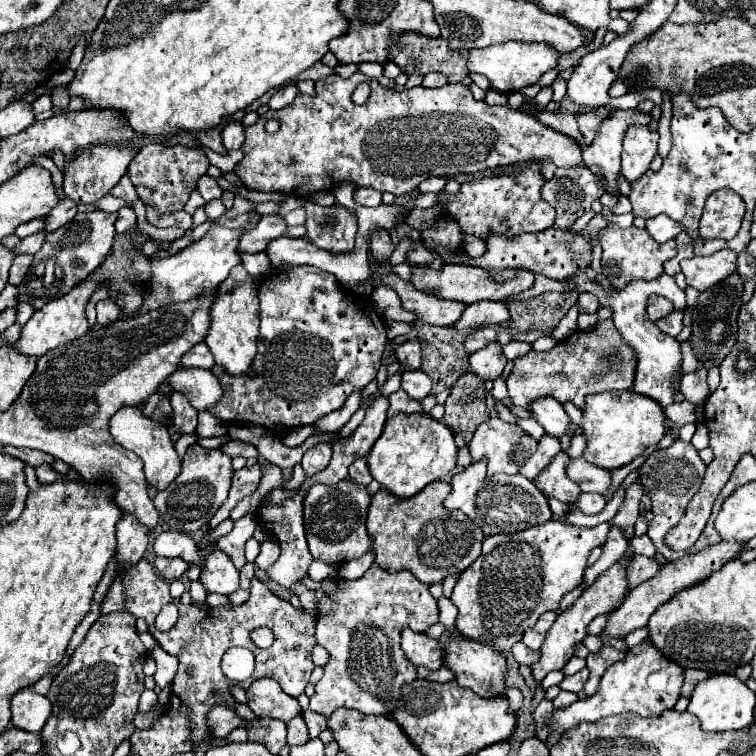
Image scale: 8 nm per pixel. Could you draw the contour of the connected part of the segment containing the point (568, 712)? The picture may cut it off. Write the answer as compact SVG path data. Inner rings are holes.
M646 641L638 647L632 647L626 653L624 661L618 661L610 665L604 673L604 679L600 683L600 689L596 695L578 699L568 707L554 709L554 715L548 717L548 729L554 731L570 731L572 727L578 727L582 721L598 721L608 715L618 713L636 713L640 717L652 717L660 715L664 709L672 709L676 699L680 697L680 687L684 681L684 669L672 661L668 661L656 647L648 645Z

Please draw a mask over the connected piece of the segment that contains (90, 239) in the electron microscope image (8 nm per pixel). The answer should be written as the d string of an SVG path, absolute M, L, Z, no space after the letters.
M78 213L72 223L48 233L44 247L34 255L32 267L36 267L36 273L30 273L18 287L18 299L28 301L34 309L40 309L50 299L58 299L82 283L90 273L94 273L94 269L104 261L104 255L112 249L116 235L114 221L116 213Z

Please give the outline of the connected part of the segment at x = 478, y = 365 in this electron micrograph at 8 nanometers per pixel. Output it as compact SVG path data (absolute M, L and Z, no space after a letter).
M492 343L482 351L476 351L470 355L470 369L482 381L494 381L504 371L506 361L508 359L504 357L500 343Z

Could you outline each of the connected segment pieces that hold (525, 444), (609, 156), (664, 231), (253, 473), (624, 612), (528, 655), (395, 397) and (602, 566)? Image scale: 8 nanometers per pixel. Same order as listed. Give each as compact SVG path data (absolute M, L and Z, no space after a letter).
M488 419L478 425L468 447L472 453L472 461L488 461L488 477L492 477L496 473L520 473L520 467L528 461L528 455L536 451L536 441L518 425L510 425L500 419Z
M638 109L632 111L614 111L608 121L602 123L596 141L582 151L584 163L588 167L600 169L600 183L604 189L618 191L618 177L620 177L620 153L622 153L622 137L624 131L638 123L648 125L652 121L650 115L640 113Z
M656 215L656 217L648 219L646 229L658 243L666 243L670 239L676 239L676 235L680 235L684 231L684 227L680 227L680 223L676 223L668 215Z
M258 465L254 467L244 467L240 471L234 471L234 477L232 477L232 489L230 489L230 495L228 499L224 501L224 505L220 507L220 511L216 511L216 515L210 519L210 527L216 527L218 523L222 523L224 519L230 517L230 511L238 505L240 499L244 499L246 495L252 495L260 483L260 477L262 477L262 471Z
M720 541L718 545L706 547L706 549L702 549L700 553L684 555L684 557L678 559L678 561L666 563L652 579L648 579L648 581L640 583L638 587L634 587L634 589L626 595L624 603L622 603L618 609L614 609L614 611L608 613L608 621L606 621L606 627L602 629L602 635L608 635L608 637L618 639L618 637L626 637L626 635L632 633L634 629L644 627L644 625L648 623L650 615L652 615L662 603L666 603L672 595L676 595L678 591L682 591L682 589L698 583L700 579L708 577L710 573L718 571L724 563L736 559L740 551L742 551L742 545L740 545L740 543L736 543L736 541L728 541L728 543L726 543L726 541Z
M516 643L512 647L512 655L518 665L534 665L536 659L540 659L540 651L532 651L532 649L524 647L522 643Z
M402 389L392 393L388 399L390 399L390 415L396 415L396 413L422 413L420 403L410 399L406 395L406 391L402 391Z
M612 525L610 531L608 531L608 539L602 547L604 549L602 557L586 569L586 575L584 575L585 589L588 589L596 581L596 575L600 571L606 571L614 561L618 561L626 553L626 547L628 547L628 539L624 537L624 529L620 529L618 525Z

